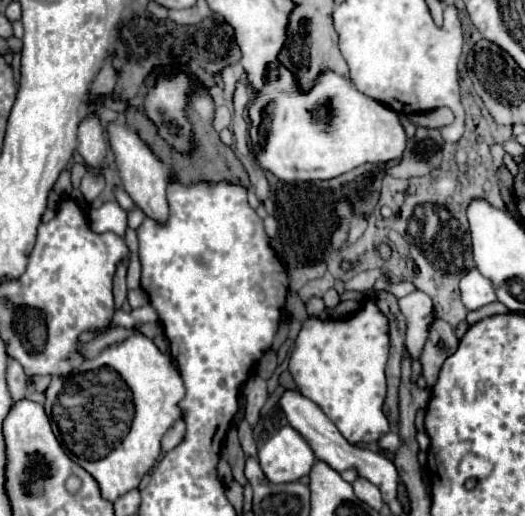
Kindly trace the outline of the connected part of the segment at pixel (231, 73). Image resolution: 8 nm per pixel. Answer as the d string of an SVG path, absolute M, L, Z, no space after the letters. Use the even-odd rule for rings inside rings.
M227 66L221 72L223 92L225 92L225 100L227 102L233 102L233 94L235 94L235 86L237 86L237 76L239 76L239 68L237 66Z

